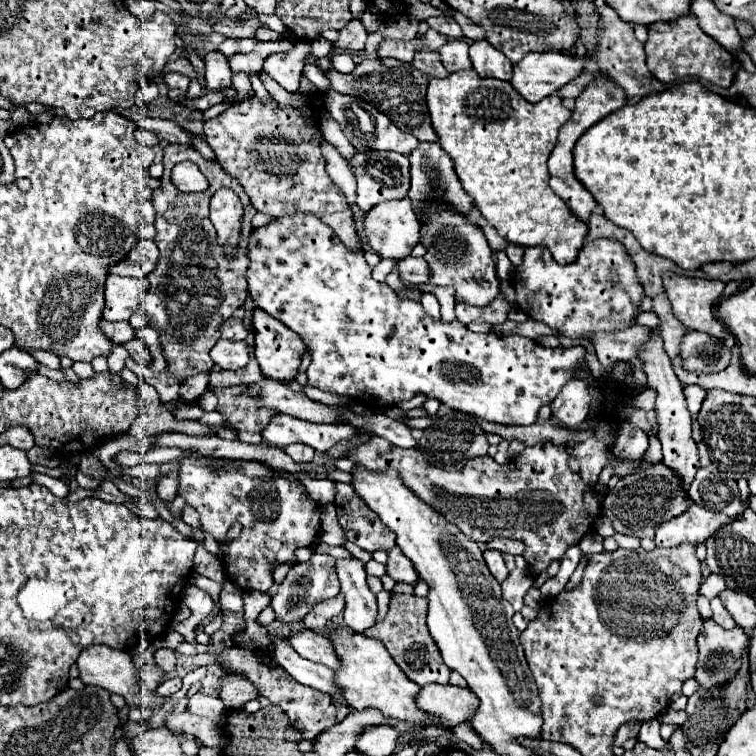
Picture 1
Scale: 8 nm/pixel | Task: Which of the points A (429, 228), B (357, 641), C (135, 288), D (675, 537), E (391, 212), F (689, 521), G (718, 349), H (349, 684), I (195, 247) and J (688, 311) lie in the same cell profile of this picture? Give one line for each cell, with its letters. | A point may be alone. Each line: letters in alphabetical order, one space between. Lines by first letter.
A
B H
C
D F
E
G
I
J

